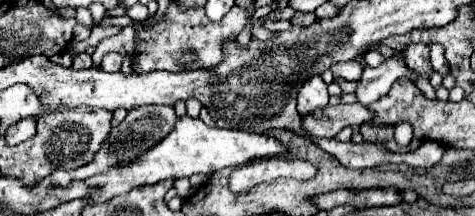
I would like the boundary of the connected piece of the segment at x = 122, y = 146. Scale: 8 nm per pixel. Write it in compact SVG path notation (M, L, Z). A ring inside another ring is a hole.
M144 106L144 108L134 108L128 112L126 120L122 124L118 124L116 128L112 128L108 140L102 144L102 148L98 150L98 154L94 156L94 162L90 162L88 166L82 166L82 168L76 168L76 170L70 170L70 172L64 172L64 170L54 170L48 178L44 178L36 188L34 192L36 194L44 194L46 190L50 190L50 186L58 184L58 186L66 186L68 182L72 180L84 180L84 178L90 178L94 174L100 174L100 172L106 172L110 166L116 166L116 164L126 164L130 160L134 160L136 156L140 156L142 152L146 152L148 148L152 148L154 144L158 144L168 132L172 132L176 124L176 114L174 114L174 108L166 108L166 106Z

